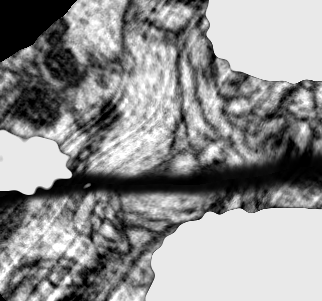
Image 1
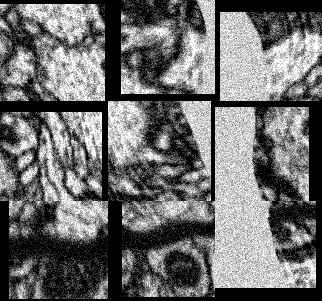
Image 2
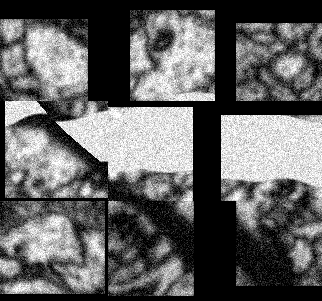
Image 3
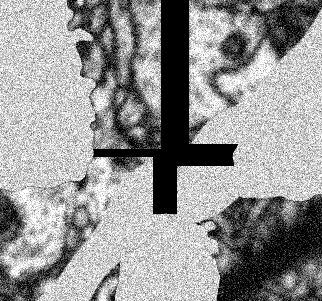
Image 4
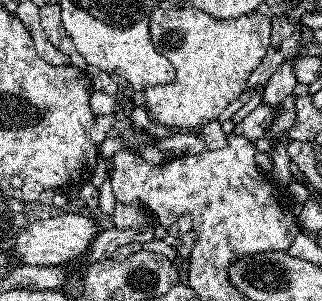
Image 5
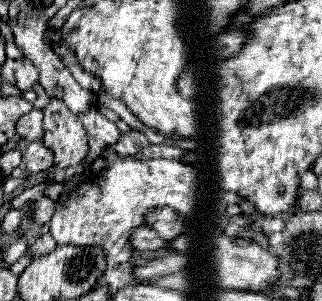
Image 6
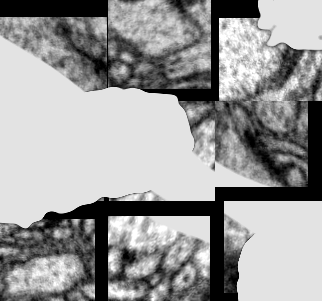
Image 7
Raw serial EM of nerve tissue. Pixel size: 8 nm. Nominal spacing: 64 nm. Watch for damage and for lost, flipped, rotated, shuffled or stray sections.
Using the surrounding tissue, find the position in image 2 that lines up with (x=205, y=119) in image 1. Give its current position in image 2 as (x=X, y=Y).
(x=56, y=151)

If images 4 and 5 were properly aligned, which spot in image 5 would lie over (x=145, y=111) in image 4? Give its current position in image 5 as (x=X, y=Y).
(x=198, y=123)

